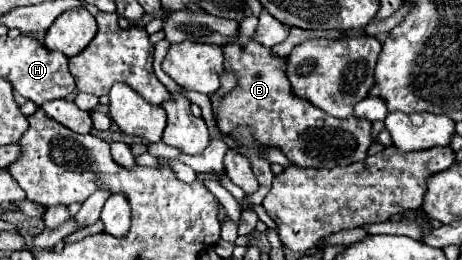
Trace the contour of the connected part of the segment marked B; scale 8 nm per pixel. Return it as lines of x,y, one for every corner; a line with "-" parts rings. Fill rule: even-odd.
245,16
237,42
223,48
225,70
233,72
237,86
225,96
211,94
211,106
217,116
217,126
223,134
233,134
237,128
249,128
253,140
279,148
291,164
301,168
333,168
361,162
373,144
371,122
363,118
333,118
313,106
309,100
293,94
287,78
287,58
275,56
271,48
253,40
257,18

